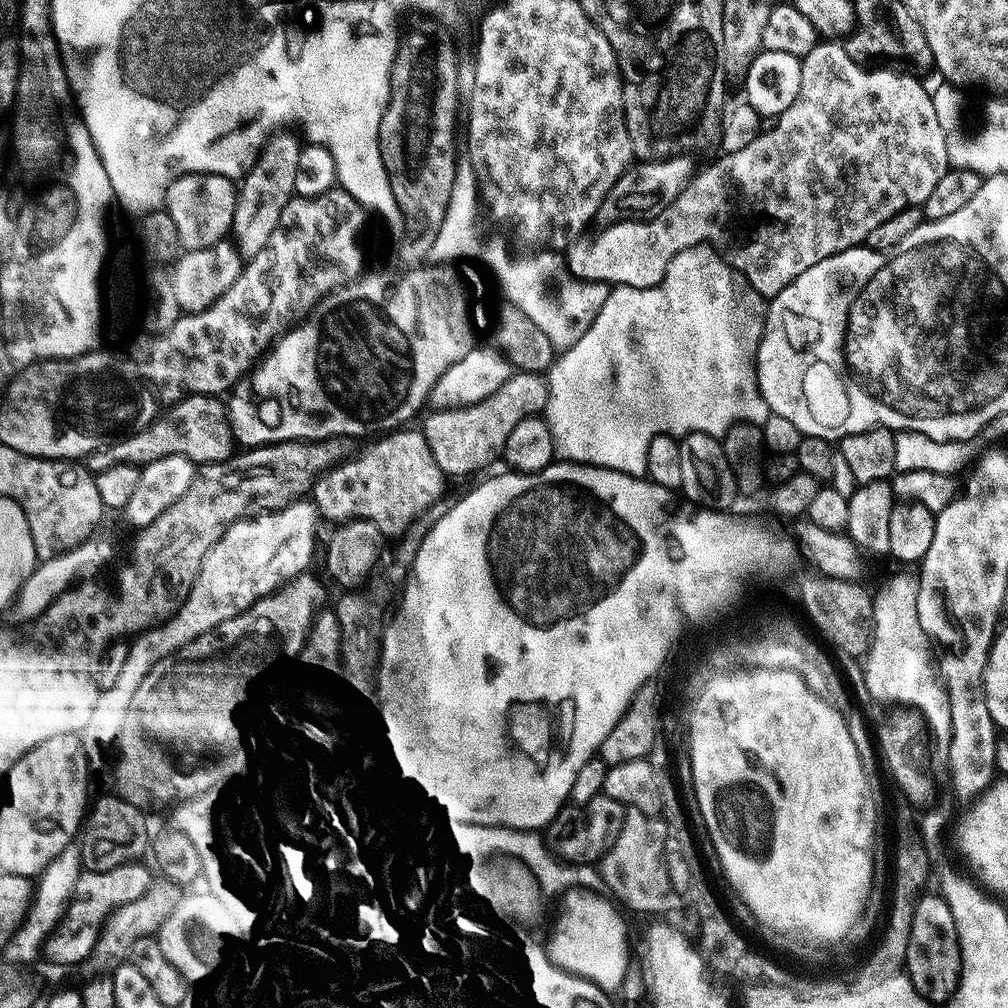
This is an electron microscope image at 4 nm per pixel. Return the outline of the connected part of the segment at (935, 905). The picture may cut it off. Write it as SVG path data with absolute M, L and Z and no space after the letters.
M921 895L916 901L914 922L910 926L906 975L916 987L919 996L924 996L933 1005L940 1006L951 1001L960 984L960 943L951 906L944 901L943 895L928 895Z

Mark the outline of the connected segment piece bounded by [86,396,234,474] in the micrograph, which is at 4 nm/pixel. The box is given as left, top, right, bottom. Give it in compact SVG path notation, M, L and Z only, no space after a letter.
M186 396L179 404L173 404L157 416L149 428L143 428L138 434L92 453L87 457L86 467L95 474L119 464L145 466L168 455L182 455L194 465L203 466L226 460L233 452L234 437L225 401L220 396Z

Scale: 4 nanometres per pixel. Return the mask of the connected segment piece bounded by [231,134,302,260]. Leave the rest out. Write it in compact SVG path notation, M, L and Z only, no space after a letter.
M284 134L273 135L261 148L260 157L238 184L231 235L236 236L236 248L248 260L256 255L257 259L267 249L270 234L274 234L278 218L282 218L282 210L286 210L286 202L290 202L294 195L294 170L298 168L302 144L292 136L280 135Z

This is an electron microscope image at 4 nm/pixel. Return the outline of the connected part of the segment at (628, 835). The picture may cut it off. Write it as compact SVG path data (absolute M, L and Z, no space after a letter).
M633 808L627 809L620 823L620 832L598 861L603 887L608 887L620 904L622 902L636 912L658 911L670 897L670 873L664 856L664 844L666 848L666 828L659 819Z

